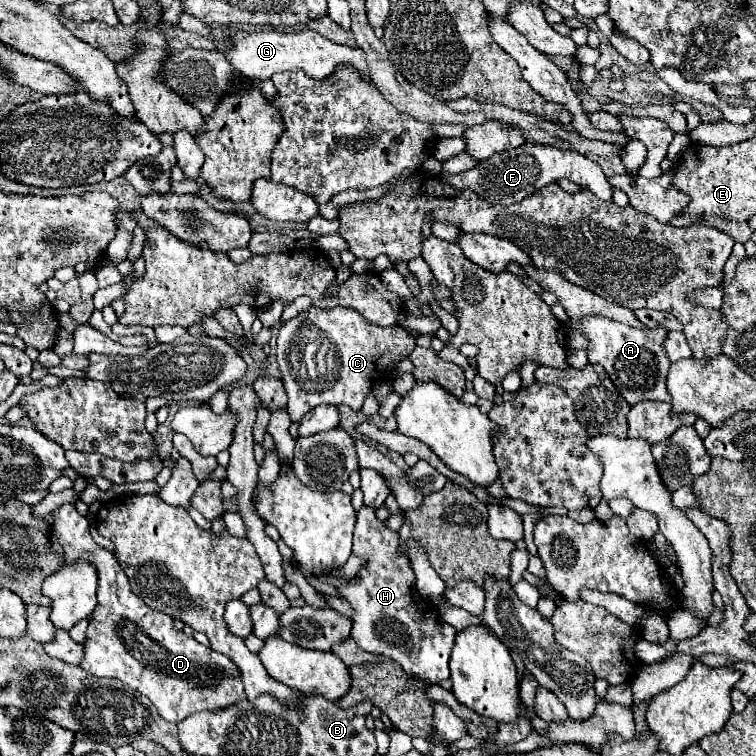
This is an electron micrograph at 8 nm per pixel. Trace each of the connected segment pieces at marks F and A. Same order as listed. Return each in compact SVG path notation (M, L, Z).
M526 143L508 153L498 153L494 157L482 161L478 167L474 167L470 171L456 173L456 175L442 173L440 179L446 185L452 185L456 189L472 189L478 195L482 195L484 199L496 201L500 205L518 203L524 197L536 193L540 187L544 187L548 183L556 183L558 179L570 179L580 187L590 187L590 191L604 201L612 199L610 183L596 161L592 161L590 157L580 155L576 151L566 151L566 149L558 149L552 145L528 145Z
M592 315L584 317L582 321L570 321L570 329L580 331L588 339L590 363L598 363L604 367L612 383L618 387L618 391L630 405L636 405L640 401L670 401L666 389L666 373L670 367L670 359L664 351L668 331L664 331L662 325L634 329L600 315Z

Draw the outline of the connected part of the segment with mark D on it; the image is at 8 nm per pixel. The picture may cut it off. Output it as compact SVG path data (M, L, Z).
M72 503L54 511L52 533L64 547L66 561L84 559L98 569L98 605L90 615L86 633L86 655L82 669L96 677L114 677L146 695L166 721L182 721L196 711L214 711L234 705L244 697L240 669L230 657L200 645L184 631L176 631L172 617L144 605L130 589L130 583L116 557L94 543L88 531L88 519Z

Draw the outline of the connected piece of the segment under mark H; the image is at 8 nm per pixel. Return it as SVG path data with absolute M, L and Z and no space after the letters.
M368 505L358 511L356 519L354 555L364 559L366 565L362 565L346 585L338 587L340 599L352 607L352 639L364 651L388 655L400 663L406 673L428 683L448 679L448 659L456 629L444 623L438 609L418 593L410 561L398 549L398 531L388 529L386 523L376 517L376 509L368 509Z

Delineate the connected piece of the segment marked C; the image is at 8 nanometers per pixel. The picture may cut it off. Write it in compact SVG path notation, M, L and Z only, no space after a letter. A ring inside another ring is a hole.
M308 307L286 321L278 333L276 361L288 393L290 419L300 421L306 411L322 403L344 403L354 411L360 411L372 385L380 379L390 379L392 367L408 359L414 347L416 339L398 325L372 325L348 307Z

